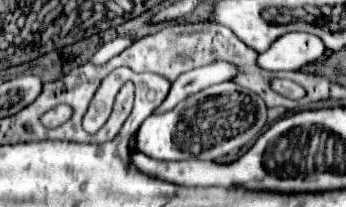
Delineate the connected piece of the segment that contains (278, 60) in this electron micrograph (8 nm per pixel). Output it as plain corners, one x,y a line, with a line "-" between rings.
290,33
282,35
282,39
274,41
274,45
260,53
256,65
264,71
298,71
308,63
320,61
326,47
322,39
306,33

